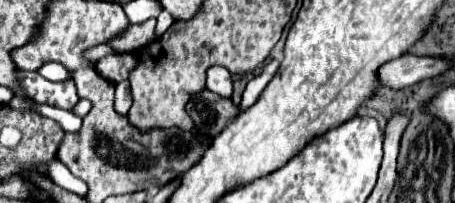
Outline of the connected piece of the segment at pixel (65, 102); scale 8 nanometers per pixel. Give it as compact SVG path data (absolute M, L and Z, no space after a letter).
M20 72L18 76L22 78L24 92L37 103L72 110L78 102L78 94L72 78L66 82L50 82L36 72Z

